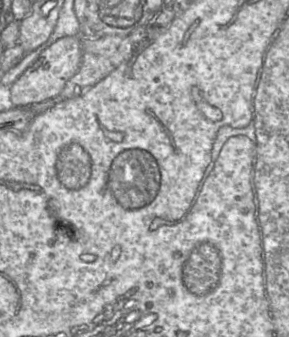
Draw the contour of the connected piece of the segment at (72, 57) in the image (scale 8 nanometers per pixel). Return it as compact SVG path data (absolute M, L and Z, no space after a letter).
M66 36L46 48L25 72L10 86L14 107L28 107L58 96L66 83L77 73L82 60L82 37Z

